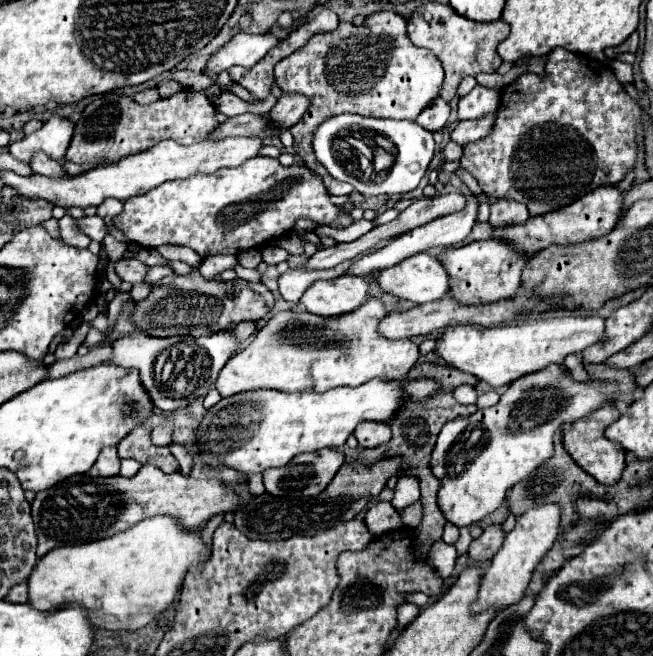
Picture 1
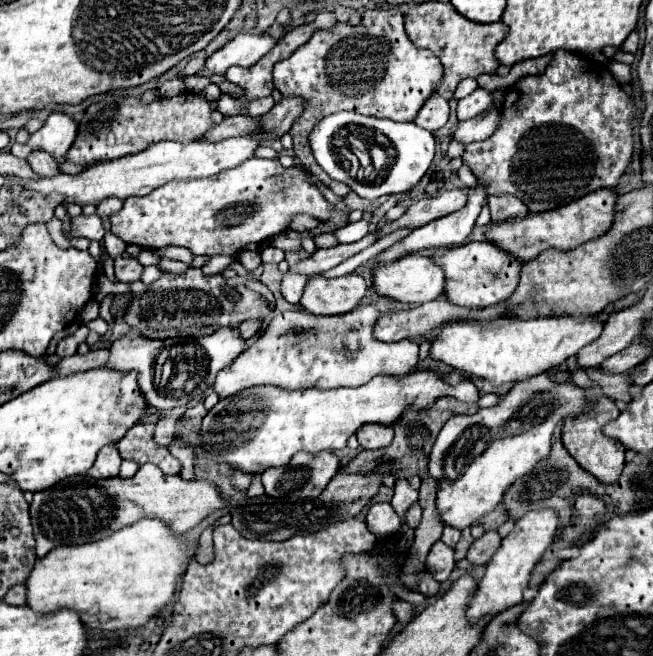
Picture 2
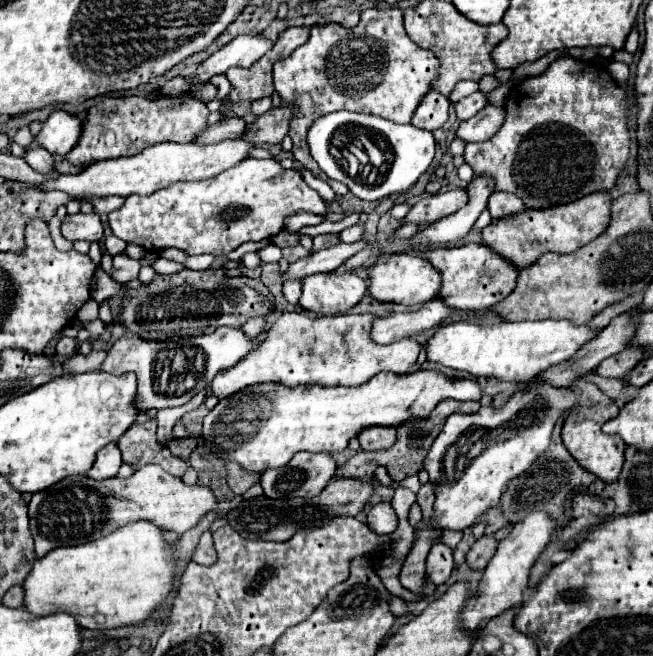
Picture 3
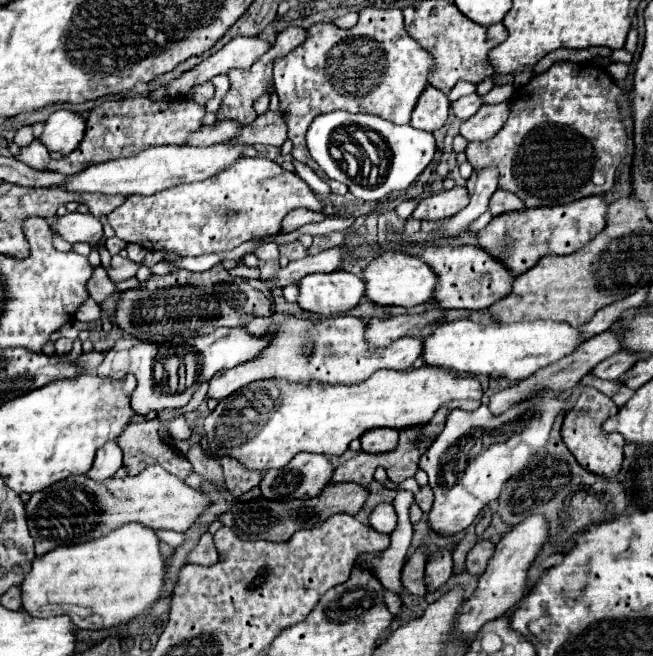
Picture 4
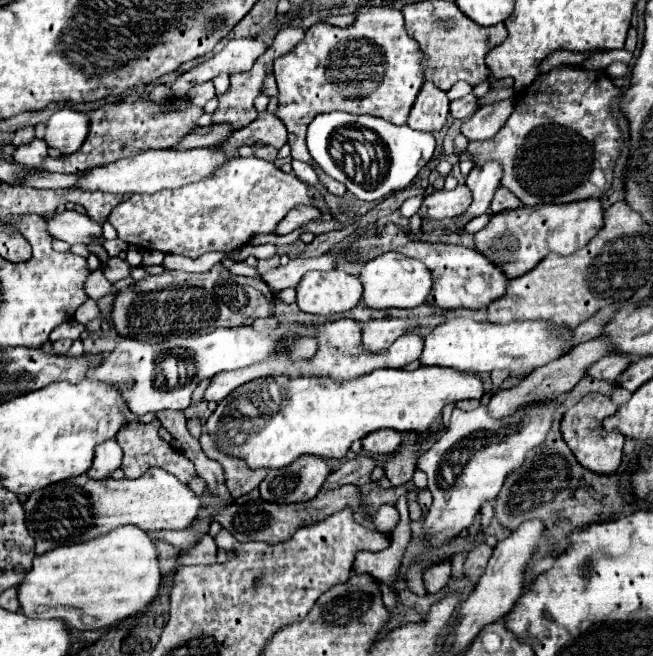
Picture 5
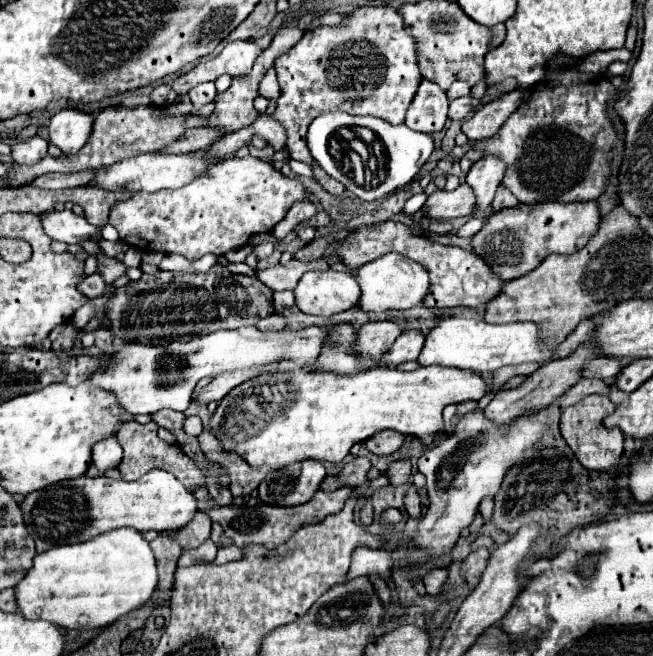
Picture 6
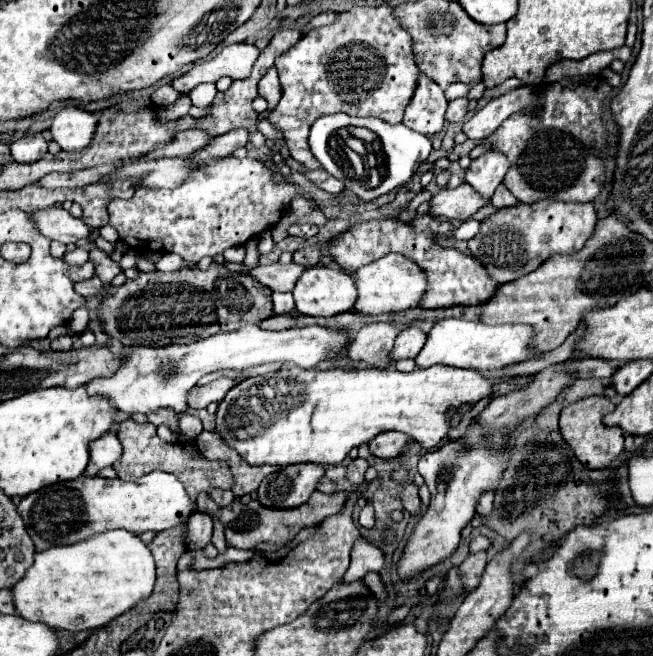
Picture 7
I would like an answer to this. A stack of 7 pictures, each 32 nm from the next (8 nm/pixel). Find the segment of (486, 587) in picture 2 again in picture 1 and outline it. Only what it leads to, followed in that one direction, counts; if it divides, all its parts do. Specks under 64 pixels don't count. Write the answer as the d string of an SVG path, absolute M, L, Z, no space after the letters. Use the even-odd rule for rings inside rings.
M556 504L538 506L538 508L528 510L524 516L520 516L516 520L514 530L506 534L502 548L492 558L492 562L480 582L480 592L478 592L476 604L472 604L470 612L480 614L488 608L504 610L510 604L516 604L518 600L522 600L524 590L528 588L528 582L530 582L530 576L532 576L536 564L552 548L552 544L558 536L558 526L560 526L560 508Z

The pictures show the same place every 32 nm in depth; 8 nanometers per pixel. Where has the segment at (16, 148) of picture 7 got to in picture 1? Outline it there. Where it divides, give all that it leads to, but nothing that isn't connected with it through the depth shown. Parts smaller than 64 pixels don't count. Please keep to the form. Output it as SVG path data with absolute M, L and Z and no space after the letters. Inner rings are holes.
M34 154L30 160L30 168L42 176L52 176L52 178L64 176L62 166L56 160L52 160L48 154Z

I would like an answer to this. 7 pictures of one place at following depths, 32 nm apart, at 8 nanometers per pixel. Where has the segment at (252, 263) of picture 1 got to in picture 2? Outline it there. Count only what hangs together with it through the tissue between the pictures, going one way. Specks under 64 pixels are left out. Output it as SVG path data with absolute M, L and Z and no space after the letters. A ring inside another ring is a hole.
M242 252L238 260L240 260L240 264L242 264L246 270L256 270L256 268L262 264L258 252Z

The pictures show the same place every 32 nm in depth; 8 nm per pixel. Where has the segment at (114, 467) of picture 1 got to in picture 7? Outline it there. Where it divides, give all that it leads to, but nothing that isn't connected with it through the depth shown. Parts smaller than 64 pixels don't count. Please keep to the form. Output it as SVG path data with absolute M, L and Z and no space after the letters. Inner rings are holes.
M106 432L98 440L90 442L90 462L84 470L84 476L96 476L98 470L112 466L122 456L122 446L116 438L116 432Z

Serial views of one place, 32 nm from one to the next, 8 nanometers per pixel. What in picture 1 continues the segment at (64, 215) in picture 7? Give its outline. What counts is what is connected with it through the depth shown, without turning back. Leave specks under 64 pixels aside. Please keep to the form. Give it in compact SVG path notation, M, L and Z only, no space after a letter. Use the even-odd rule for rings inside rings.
M82 216L80 220L76 220L76 226L90 240L98 240L98 242L102 242L106 232L108 232L108 228L106 228L106 224L104 224L104 220L100 216Z

